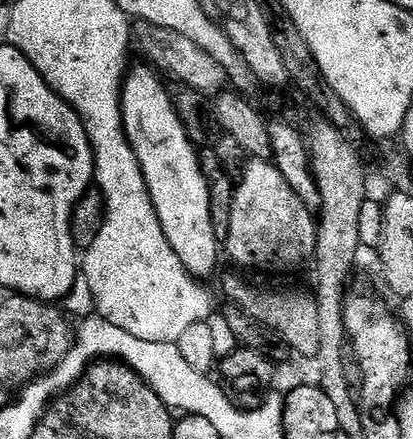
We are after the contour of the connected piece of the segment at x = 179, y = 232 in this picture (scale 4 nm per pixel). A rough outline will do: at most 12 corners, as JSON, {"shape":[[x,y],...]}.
{"shape":[[131,68],[124,131],[172,251],[218,265],[210,188],[163,78]]}

